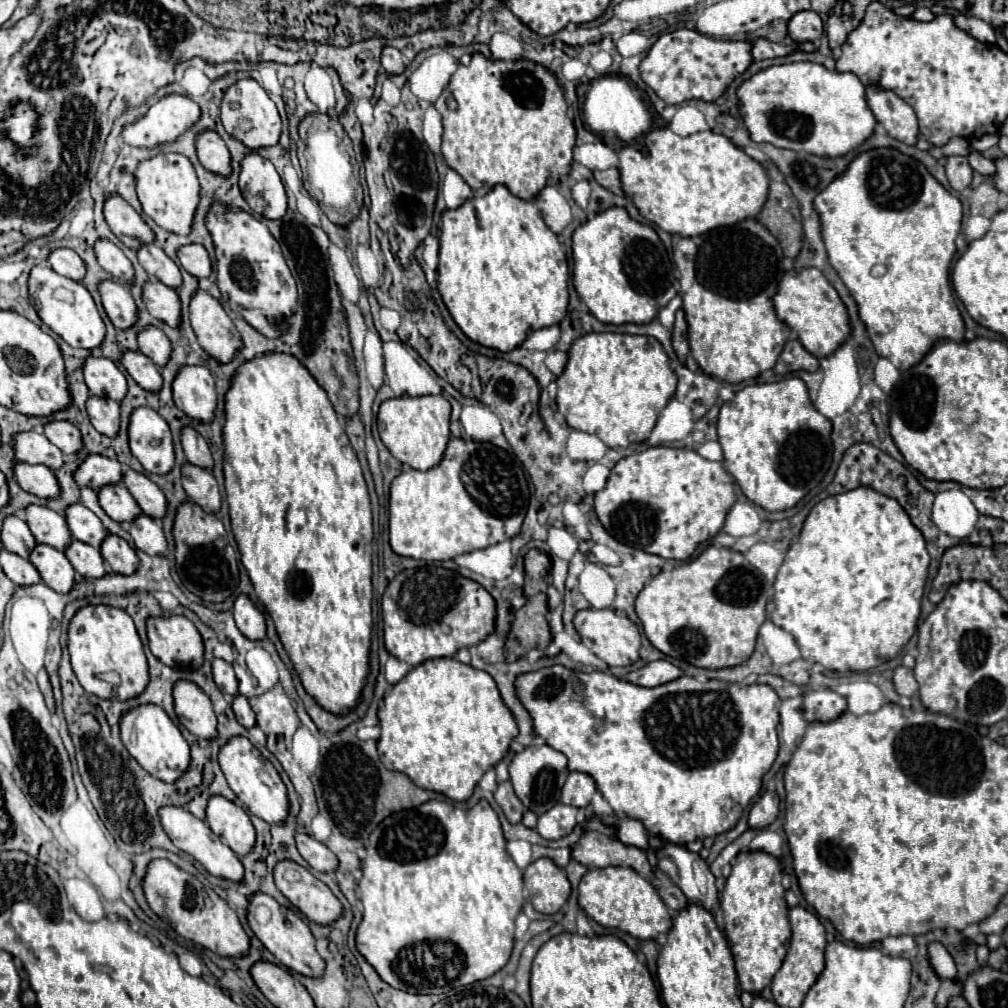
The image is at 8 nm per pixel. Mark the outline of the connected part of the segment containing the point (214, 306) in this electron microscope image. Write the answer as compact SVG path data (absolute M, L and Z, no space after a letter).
M199 290L193 296L189 314L191 314L191 326L199 338L201 348L217 362L223 364L231 362L237 350L243 348L241 336L233 320L227 316L219 300L209 296L207 292Z

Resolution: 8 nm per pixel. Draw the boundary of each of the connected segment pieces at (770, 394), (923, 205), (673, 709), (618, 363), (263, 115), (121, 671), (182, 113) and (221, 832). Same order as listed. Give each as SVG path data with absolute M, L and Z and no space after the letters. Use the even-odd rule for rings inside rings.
M783 378L771 384L751 384L735 394L731 402L725 402L719 412L717 434L723 448L723 466L737 480L743 494L757 506L769 512L781 512L793 508L809 490L813 490L827 474L833 458L831 422L819 414L809 398L807 386L801 378Z
M893 148L863 152L815 198L815 210L821 216L829 264L851 290L879 356L889 358L895 368L907 370L919 364L937 340L965 340L965 324L949 286L949 264L961 230L961 202L921 162Z
M549 666L549 668L541 668L537 672L529 672L517 678L517 694L519 700L523 702L523 706L529 710L529 714L533 716L535 722L535 734L541 736L551 748L563 752L569 760L569 770L577 770L577 772L585 772L589 776L595 778L597 782L597 790L603 794L603 798L609 802L609 806L613 808L613 812L617 816L627 816L633 820L643 822L645 830L651 836L659 836L671 844L679 844L685 846L687 842L693 840L703 840L707 836L717 836L721 832L731 830L743 810L749 806L749 802L753 800L753 796L759 794L761 790L761 780L763 776L769 772L773 760L777 758L777 750L779 750L779 742L777 742L777 724L779 724L779 702L781 698L777 696L777 692L771 686L765 684L753 684L753 686L737 686L733 682L725 682L725 680L707 680L707 682L699 682L691 676L681 676L673 682L667 682L663 686L655 686L655 688L643 688L625 680L615 678L609 672L591 672L589 674L589 696L585 694L585 684L581 682L581 676L577 676L577 672L565 668L565 666Z
M591 332L591 334L581 336L579 340L575 340L575 344L569 350L569 362L567 362L565 370L563 370L563 374L557 378L557 410L565 416L565 420L567 420L567 424L571 428L599 436L609 448L629 446L631 442L643 442L643 440L649 438L649 434L651 434L651 430L653 430L653 426L657 422L657 416L667 406L667 402L673 398L675 386L677 386L677 376L669 368L669 356L667 356L667 352L663 350L663 346L661 346L661 342L657 338L651 338L651 336L633 336L633 334L617 334L617 332L599 332L599 334Z
M251 78L239 80L225 92L221 102L221 124L231 138L243 142L249 150L275 146L281 136L281 118L277 106L267 96L267 92Z
M105 604L81 608L71 620L67 648L71 654L73 672L89 694L95 694L105 700L131 700L141 692L145 692L149 684L149 666L147 666L141 638L135 630L131 616L125 610L105 606ZM109 670L121 676L119 688L99 678L99 674L105 674Z
M171 94L161 98L135 124L123 130L123 140L137 148L155 148L177 140L201 118L201 108L187 96Z
M223 796L209 798L207 824L237 856L245 856L253 850L255 828L247 812Z

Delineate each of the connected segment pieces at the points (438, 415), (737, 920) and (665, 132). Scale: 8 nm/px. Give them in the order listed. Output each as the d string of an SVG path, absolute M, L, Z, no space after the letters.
M401 396L385 400L377 414L377 428L383 444L389 452L403 464L409 464L415 470L429 470L443 460L449 432L451 404L443 396Z
M763 850L741 852L725 882L725 890L721 892L721 910L739 986L741 990L757 994L781 968L791 940L791 926L787 918L789 906L785 902L785 888L781 884L779 860Z
M669 128L649 132L649 156L633 146L619 152L625 194L633 196L641 216L669 234L699 236L719 226L755 218L769 194L767 170L737 148L727 136L711 130L677 136Z

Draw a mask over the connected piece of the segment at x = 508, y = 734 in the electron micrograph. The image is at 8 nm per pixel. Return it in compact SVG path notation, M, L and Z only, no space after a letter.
M437 658L411 668L411 672L393 686L385 696L385 706L379 710L381 738L377 742L381 762L389 770L405 772L419 788L445 794L455 802L469 800L481 776L493 768L509 750L519 728L505 706L499 688L491 674L461 664L455 658Z

